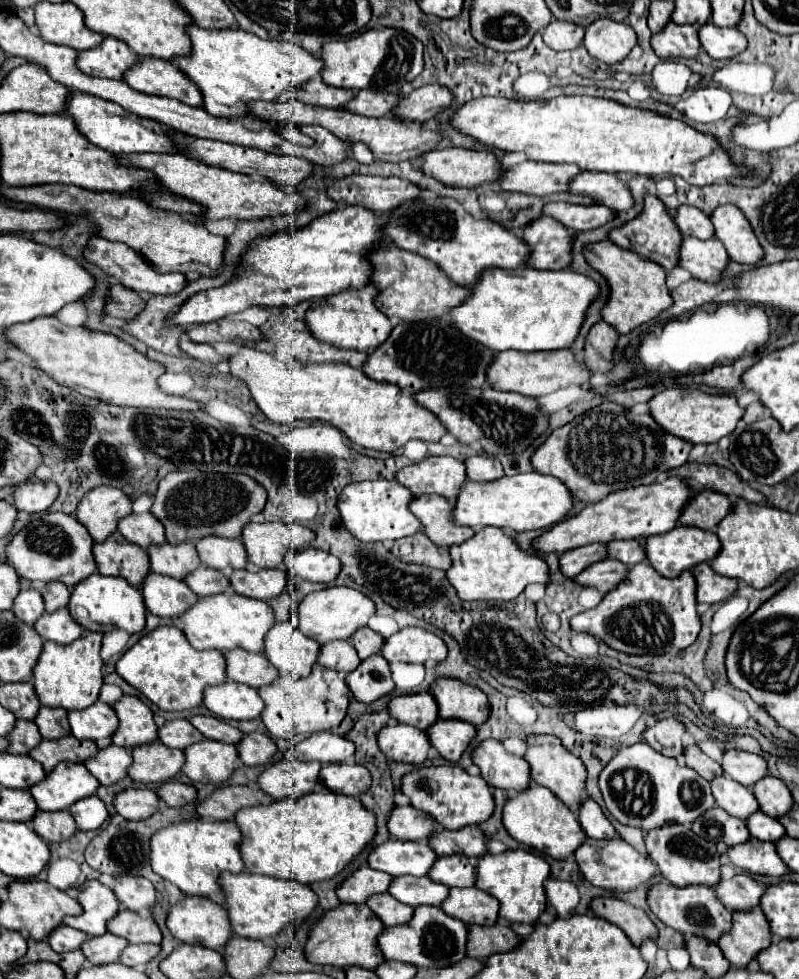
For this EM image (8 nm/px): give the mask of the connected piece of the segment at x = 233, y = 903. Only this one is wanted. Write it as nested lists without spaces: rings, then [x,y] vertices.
[[[222,872],[218,884],[224,894],[224,906],[230,916],[230,926],[234,930],[232,936],[264,940],[274,948],[274,956],[276,945],[272,936],[278,934],[284,926],[296,922],[296,918],[306,918],[318,904],[316,894],[308,886],[292,880],[280,880],[280,878],[248,874],[248,872],[240,872],[240,874]]]

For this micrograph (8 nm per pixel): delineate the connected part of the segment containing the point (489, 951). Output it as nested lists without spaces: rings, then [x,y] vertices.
[[[494,924],[494,926],[468,926],[468,944],[466,954],[470,958],[486,960],[496,952],[510,952],[520,944],[520,936],[516,936],[510,928]]]

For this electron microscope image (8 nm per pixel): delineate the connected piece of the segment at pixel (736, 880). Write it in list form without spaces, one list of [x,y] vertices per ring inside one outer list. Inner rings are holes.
[[[736,874],[730,880],[720,880],[720,884],[714,886],[718,900],[728,910],[750,910],[760,904],[760,898],[764,894],[764,886],[760,886],[752,876],[748,874]]]

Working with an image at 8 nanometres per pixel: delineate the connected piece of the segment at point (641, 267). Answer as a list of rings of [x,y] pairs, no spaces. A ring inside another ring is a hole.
[[[610,240],[588,246],[584,256],[590,262],[590,266],[596,268],[608,280],[608,284],[612,288],[610,300],[608,300],[606,308],[602,310],[602,318],[612,328],[616,328],[620,334],[632,332],[636,326],[656,318],[660,312],[664,312],[666,308],[672,306],[672,296],[666,286],[666,272],[658,264],[654,264],[634,252],[628,252]]]

